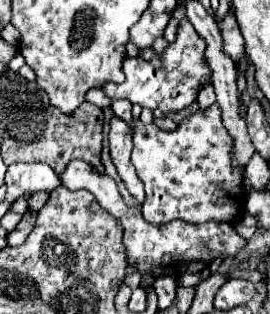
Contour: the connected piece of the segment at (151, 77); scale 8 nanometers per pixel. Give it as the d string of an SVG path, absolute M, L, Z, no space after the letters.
M182 20L178 26L178 34L176 40L168 44L168 48L160 54L162 60L162 68L154 68L148 60L144 58L124 58L122 62L122 72L126 76L126 80L122 84L104 84L102 90L108 98L128 98L132 100L132 104L140 104L142 108L150 108L150 110L162 110L164 114L170 112L180 112L186 106L190 106L200 88L210 82L210 66L206 64L206 42L202 42L202 38L198 36L198 32L194 30L194 26L190 24L190 20Z

